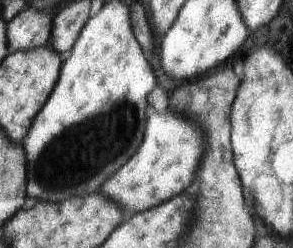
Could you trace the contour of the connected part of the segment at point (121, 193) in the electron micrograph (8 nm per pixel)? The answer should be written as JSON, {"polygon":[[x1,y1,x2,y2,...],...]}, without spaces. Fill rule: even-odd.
{"polygon":[[148,107,147,131,137,153,103,183,101,194,120,206,126,216,141,213,179,195,191,185,203,156,204,132,200,126,188,118,179,119,169,111,157,113]]}

